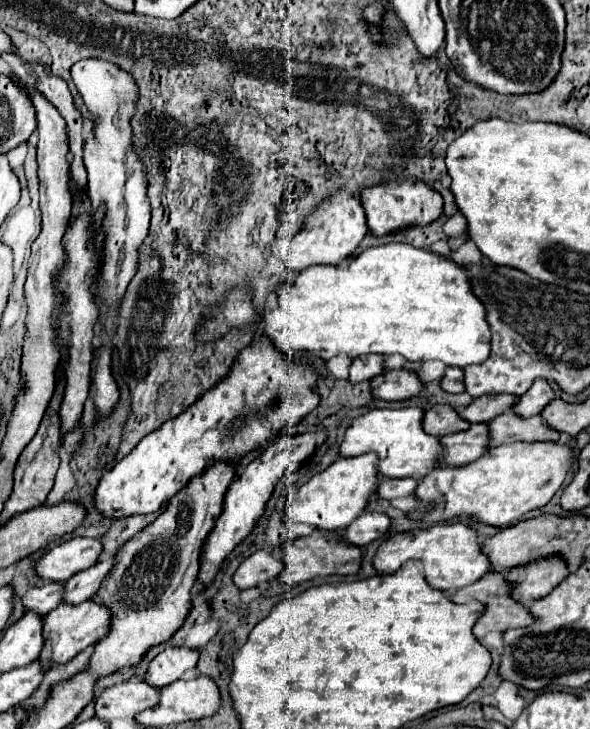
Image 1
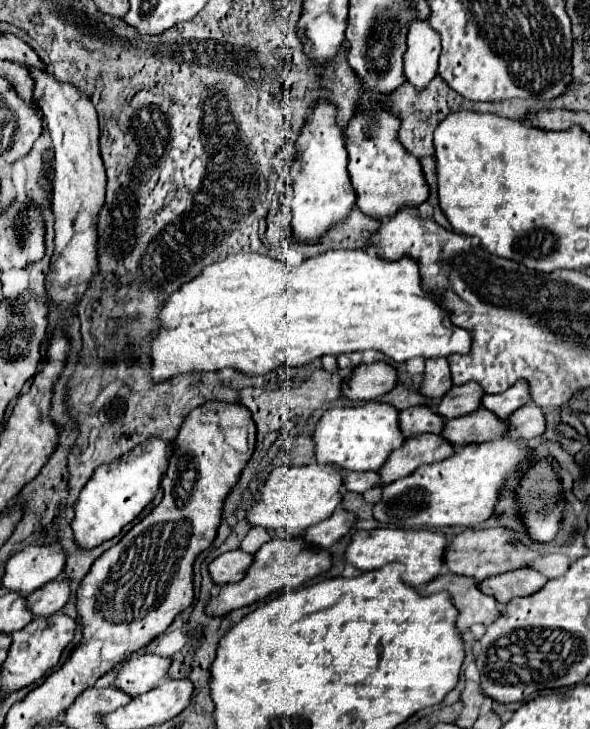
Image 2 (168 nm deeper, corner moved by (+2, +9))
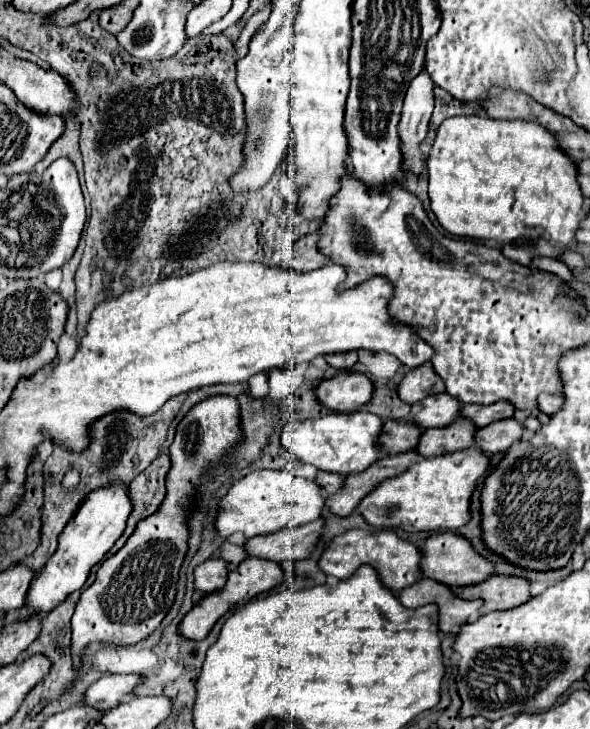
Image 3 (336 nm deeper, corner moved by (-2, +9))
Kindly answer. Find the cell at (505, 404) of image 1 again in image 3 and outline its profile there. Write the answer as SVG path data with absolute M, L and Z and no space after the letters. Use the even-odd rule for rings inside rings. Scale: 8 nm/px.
M439 394L433 398L423 398L421 400L421 412L413 418L413 422L421 428L443 428L449 422L457 420L459 416L461 402L453 402L449 394Z

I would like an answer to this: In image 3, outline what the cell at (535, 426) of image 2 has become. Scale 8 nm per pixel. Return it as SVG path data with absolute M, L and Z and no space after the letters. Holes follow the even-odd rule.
M509 418L477 430L473 436L473 444L485 454L499 454L505 452L511 444L519 442L521 432L523 426L515 418Z

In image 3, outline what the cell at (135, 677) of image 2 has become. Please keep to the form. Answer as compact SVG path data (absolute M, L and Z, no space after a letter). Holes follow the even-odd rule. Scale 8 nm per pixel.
M137 674L125 676L105 676L91 684L83 694L83 704L95 710L111 710L117 706L117 700L129 694L135 686L139 686L143 678Z

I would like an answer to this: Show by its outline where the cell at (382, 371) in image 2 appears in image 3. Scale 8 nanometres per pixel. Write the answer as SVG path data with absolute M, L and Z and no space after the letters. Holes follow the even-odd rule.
M339 372L329 380L321 380L315 398L333 412L353 412L367 404L373 396L373 384L365 374Z

